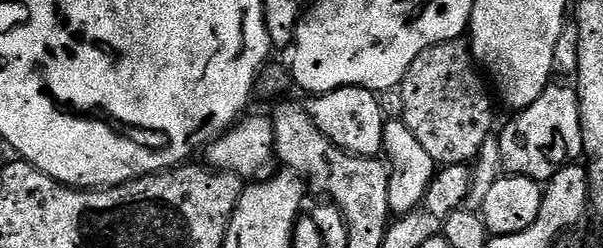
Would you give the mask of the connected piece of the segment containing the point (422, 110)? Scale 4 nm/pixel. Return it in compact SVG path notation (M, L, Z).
M463 37L425 49L425 53L409 65L401 84L401 118L409 129L413 129L413 137L417 137L417 142L429 152L436 165L470 164L478 160L481 149L492 138L496 100L489 87L487 92L482 78L470 42Z

